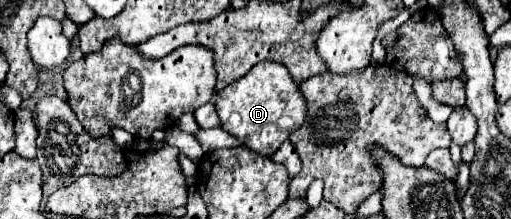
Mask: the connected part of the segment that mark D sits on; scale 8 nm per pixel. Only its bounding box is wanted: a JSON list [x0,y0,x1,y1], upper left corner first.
[214,62,308,156]

